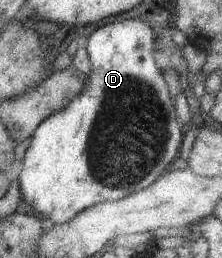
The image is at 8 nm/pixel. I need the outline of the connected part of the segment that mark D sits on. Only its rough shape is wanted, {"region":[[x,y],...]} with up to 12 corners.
{"region":[[141,21],[87,37],[87,85],[18,181],[49,225],[152,185],[179,120]]}

